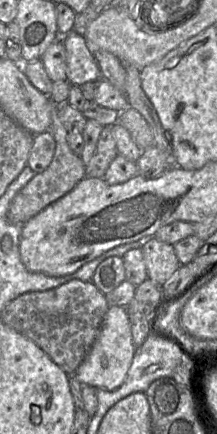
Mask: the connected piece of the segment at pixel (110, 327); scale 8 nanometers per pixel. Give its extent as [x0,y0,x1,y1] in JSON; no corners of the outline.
[75,307,135,391]

